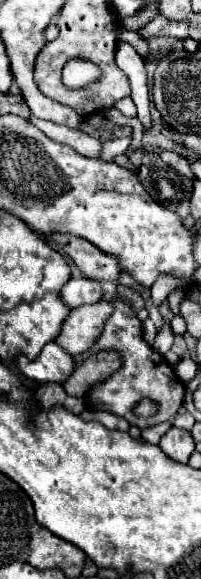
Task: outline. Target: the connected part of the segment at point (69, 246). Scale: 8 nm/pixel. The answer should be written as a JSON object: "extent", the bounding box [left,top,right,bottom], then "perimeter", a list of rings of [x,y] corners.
{"extent":[44,232,120,282],"perimeter":[[[60,232],[44,234],[44,238],[64,248],[64,252],[74,260],[74,264],[82,270],[86,278],[100,282],[102,280],[116,282],[116,278],[120,276],[118,260],[114,260],[114,256],[106,256],[104,252],[98,252],[98,248],[94,248],[94,244],[90,244],[88,240]]]}

